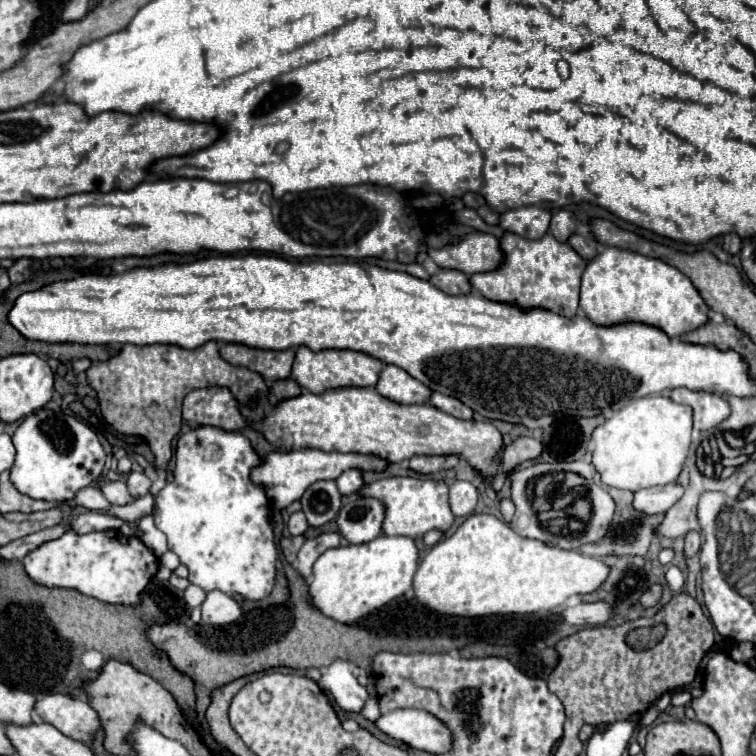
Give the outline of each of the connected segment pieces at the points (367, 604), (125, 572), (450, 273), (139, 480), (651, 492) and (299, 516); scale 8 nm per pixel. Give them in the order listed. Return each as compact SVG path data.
M380 534L370 544L348 544L326 550L314 564L314 578L310 584L310 596L316 608L344 624L352 624L358 618L382 608L394 598L412 588L412 578L420 564L420 550L410 536L384 536Z
M106 530L106 532L90 532L90 534L76 534L76 532L66 532L62 538L52 540L42 544L38 550L30 552L24 560L24 568L28 576L48 588L74 588L86 596L94 596L102 602L110 604L126 604L126 606L136 606L140 604L140 594L144 592L148 580L156 574L158 570L158 558L142 544L140 538L136 536L124 536L116 530Z
M440 268L438 274L430 276L430 282L436 288L440 288L440 290L444 290L448 294L468 294L472 290L468 276L464 272L460 272L460 270L444 270L444 268Z
M130 472L126 484L128 484L128 492L134 500L140 498L140 496L146 496L148 490L150 490L150 480L144 472Z
M678 482L638 490L634 494L634 508L642 514L660 514L672 508L682 494L684 494L684 488Z
M294 512L288 520L288 530L292 536L298 536L298 534L304 534L308 530L308 522L306 522L306 516L304 512Z

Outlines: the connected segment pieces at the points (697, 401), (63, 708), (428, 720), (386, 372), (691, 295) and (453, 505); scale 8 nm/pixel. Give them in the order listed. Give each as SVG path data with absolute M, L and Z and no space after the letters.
M674 388L670 396L678 404L688 404L694 408L694 428L696 430L710 430L730 416L730 404L720 394L706 394L706 392L692 392L688 388Z
M46 694L36 700L34 712L78 742L90 742L100 728L100 720L88 700L76 694Z
M398 708L382 714L374 724L390 738L430 754L444 754L452 746L452 734L444 722L424 710Z
M388 364L380 372L376 390L398 404L424 404L430 396L430 390L424 384L394 364Z
M612 246L586 264L580 286L580 308L594 324L640 320L664 330L670 338L694 330L708 320L708 306L688 276L658 258Z
M456 480L450 486L450 510L454 516L468 516L474 512L478 492L470 482Z

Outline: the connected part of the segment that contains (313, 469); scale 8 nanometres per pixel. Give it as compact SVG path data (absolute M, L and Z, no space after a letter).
M306 448L298 452L270 452L264 456L264 462L252 470L252 482L262 484L266 488L266 496L272 500L272 506L278 510L284 510L294 500L300 500L308 486L312 486L318 480L336 480L344 470L358 468L358 470L372 470L372 472L384 472L388 468L388 460L374 456L374 454L356 454L356 452L324 452L316 448Z

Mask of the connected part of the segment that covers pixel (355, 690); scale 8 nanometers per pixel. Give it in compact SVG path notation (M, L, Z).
M334 660L330 666L326 666L318 684L322 690L330 690L336 704L346 712L360 712L368 698L366 688L358 684L346 660Z

